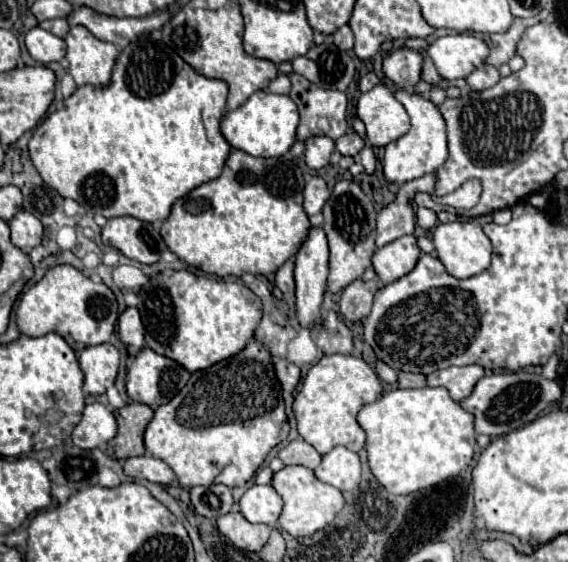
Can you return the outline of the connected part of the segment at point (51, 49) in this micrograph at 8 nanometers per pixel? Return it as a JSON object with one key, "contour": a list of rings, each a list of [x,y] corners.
{"contour":[[[41,27],[31,29],[25,35],[25,45],[31,53],[31,57],[39,63],[51,63],[51,61],[61,61],[65,57],[65,41]]]}

